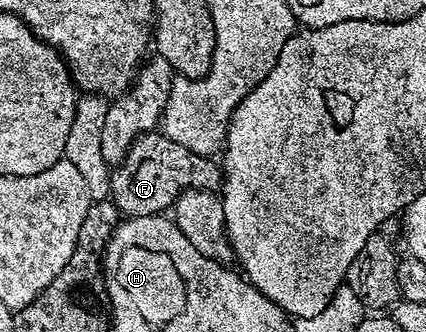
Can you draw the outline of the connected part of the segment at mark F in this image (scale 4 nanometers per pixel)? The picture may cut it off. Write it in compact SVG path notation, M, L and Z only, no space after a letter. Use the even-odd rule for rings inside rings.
M147 132L134 141L123 162L109 175L109 197L126 218L152 217L169 211L186 190L217 191L222 184L222 167L213 157L205 158L168 140L161 132Z

